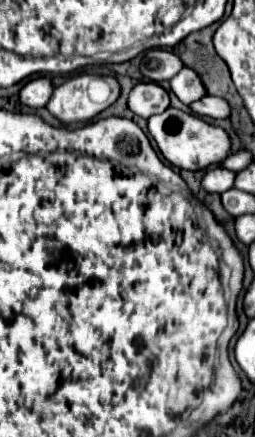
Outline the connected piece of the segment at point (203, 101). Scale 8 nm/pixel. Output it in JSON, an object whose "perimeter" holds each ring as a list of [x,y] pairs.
{"perimeter":[[[204,96],[192,104],[192,110],[200,116],[210,116],[210,118],[228,118],[230,116],[230,106],[218,98],[218,96]]]}

